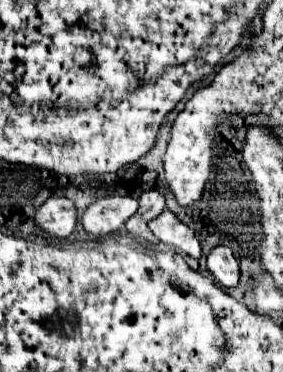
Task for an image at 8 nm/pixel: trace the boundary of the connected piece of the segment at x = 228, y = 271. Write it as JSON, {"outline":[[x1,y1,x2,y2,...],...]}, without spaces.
{"outline":[[214,247,208,255,208,269,224,287,236,287,240,281,240,267,230,247]]}

